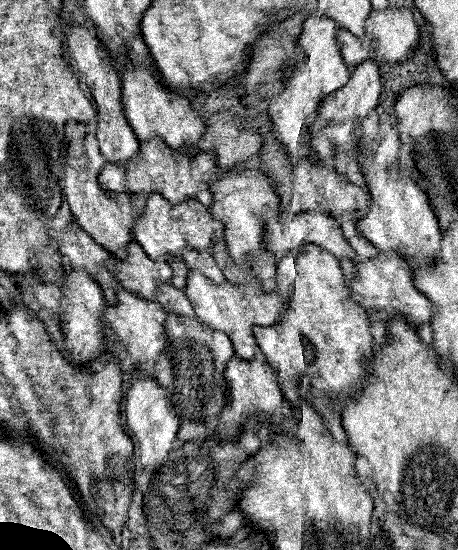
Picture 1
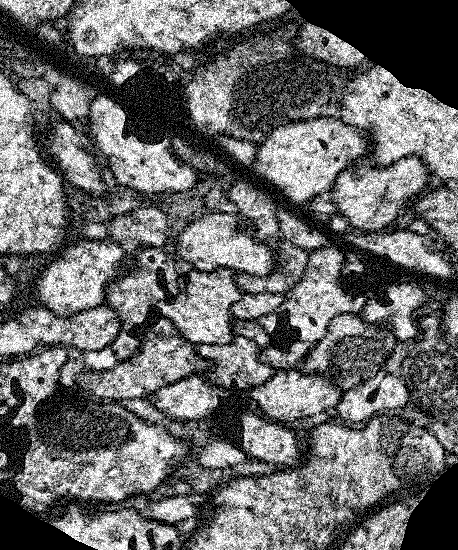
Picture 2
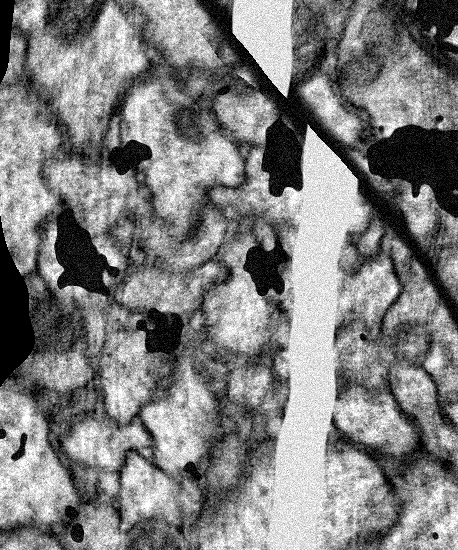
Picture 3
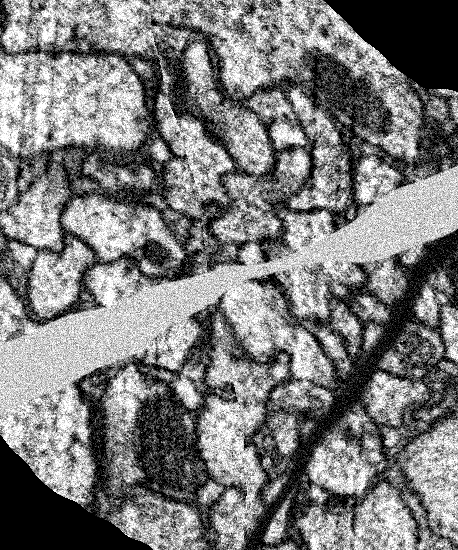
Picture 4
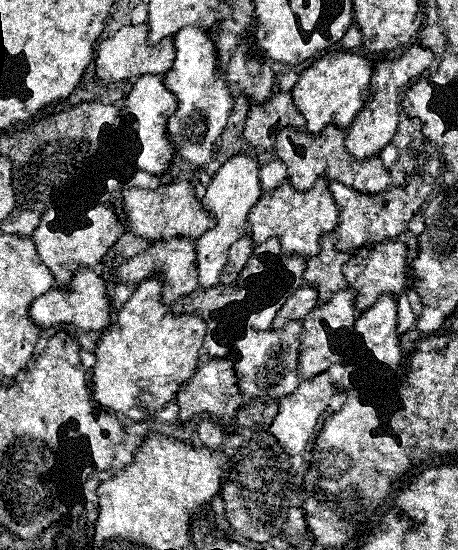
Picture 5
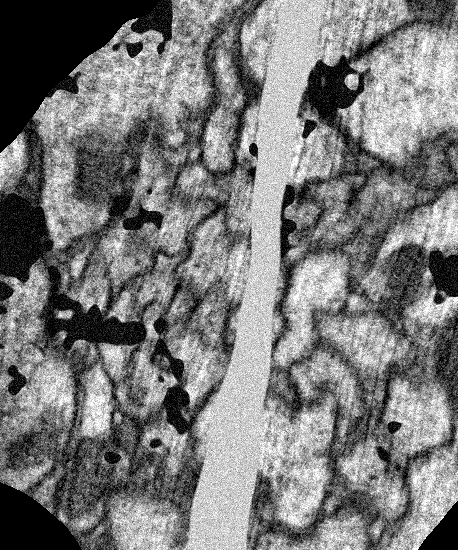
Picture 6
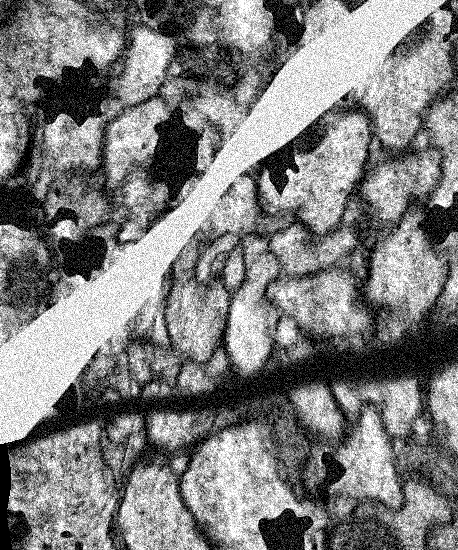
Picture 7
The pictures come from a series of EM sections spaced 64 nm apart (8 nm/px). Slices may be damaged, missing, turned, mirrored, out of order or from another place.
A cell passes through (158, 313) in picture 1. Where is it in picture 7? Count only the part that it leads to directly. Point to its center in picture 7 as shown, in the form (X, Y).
(138, 135)

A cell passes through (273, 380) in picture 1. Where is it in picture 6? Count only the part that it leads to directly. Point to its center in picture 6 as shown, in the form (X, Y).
(167, 437)

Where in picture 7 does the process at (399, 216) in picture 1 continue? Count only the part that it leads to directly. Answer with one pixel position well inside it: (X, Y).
(405, 270)

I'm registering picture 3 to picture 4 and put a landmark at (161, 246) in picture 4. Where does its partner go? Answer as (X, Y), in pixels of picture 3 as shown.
(184, 370)

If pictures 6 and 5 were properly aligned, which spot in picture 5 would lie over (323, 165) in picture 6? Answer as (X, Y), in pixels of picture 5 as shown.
(306, 99)

